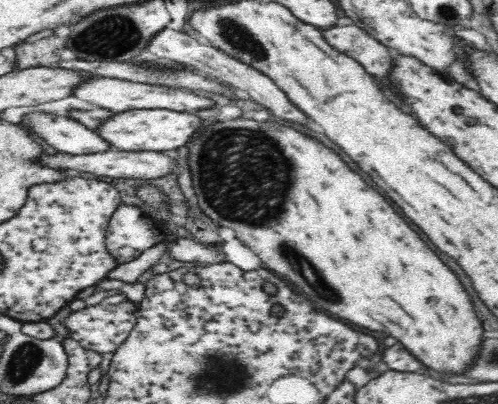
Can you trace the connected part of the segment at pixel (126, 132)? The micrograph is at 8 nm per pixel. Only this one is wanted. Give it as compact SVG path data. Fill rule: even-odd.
M138 109L138 111L126 111L126 113L114 113L106 121L102 121L96 129L92 129L96 135L100 135L104 141L110 143L112 151L126 151L126 153L136 153L136 151L154 151L162 153L168 149L176 149L180 145L190 143L190 137L198 129L200 121L194 115L170 111L170 109Z

